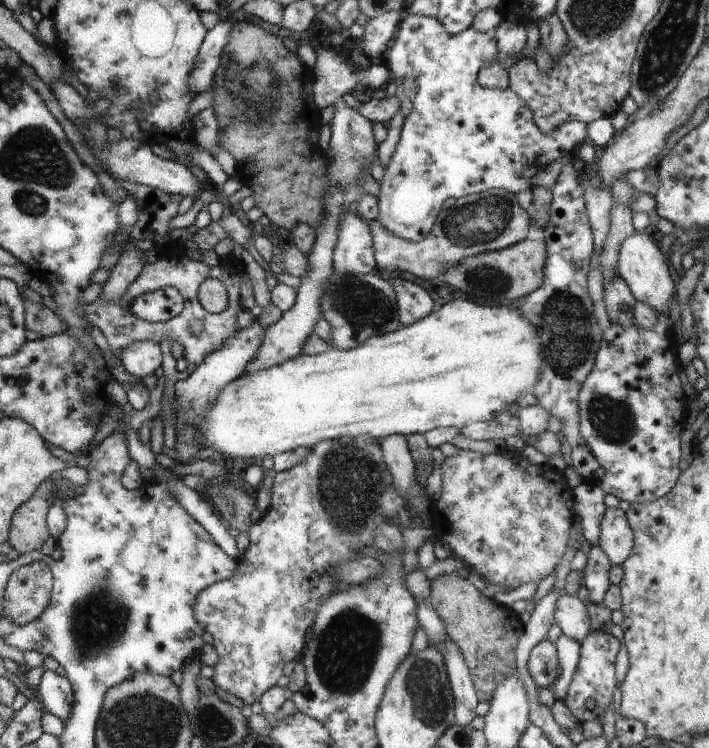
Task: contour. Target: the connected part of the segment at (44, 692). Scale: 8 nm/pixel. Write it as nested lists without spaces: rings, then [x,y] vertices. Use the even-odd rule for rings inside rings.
[[[47,670],[37,694],[46,710],[58,716],[64,723],[71,720],[75,712],[76,695],[69,678]]]

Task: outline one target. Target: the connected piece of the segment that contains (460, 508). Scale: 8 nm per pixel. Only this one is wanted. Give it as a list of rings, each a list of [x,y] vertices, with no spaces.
[[[464,451],[458,456],[446,457],[440,466],[442,494],[430,501],[434,541],[450,548],[468,568],[484,578],[486,584],[514,589],[527,582],[537,582],[552,574],[566,553],[568,536],[572,528],[572,489],[566,484],[562,466],[555,463],[531,465],[525,458],[508,456],[500,451],[483,454]]]

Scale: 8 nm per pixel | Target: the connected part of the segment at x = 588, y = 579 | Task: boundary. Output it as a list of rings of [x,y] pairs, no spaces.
[[[599,542],[591,546],[587,558],[585,569],[582,570],[583,585],[588,589],[592,601],[602,604],[604,595],[611,585],[609,570],[612,564]]]

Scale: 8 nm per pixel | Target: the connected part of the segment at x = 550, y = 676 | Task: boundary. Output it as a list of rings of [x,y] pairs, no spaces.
[[[546,639],[534,646],[529,654],[527,669],[538,688],[553,690],[561,676],[555,644]]]

